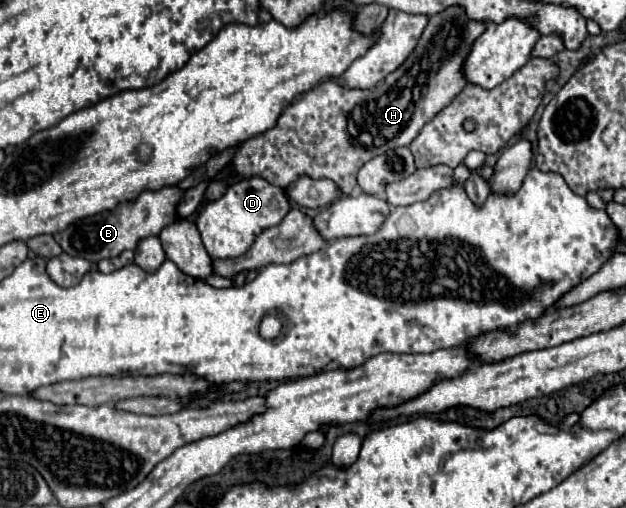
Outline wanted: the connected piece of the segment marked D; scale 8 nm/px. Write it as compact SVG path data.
M249 177L229 185L219 199L203 205L195 225L201 233L207 253L213 259L229 259L243 255L263 229L277 225L287 213L289 199L281 187L275 187L261 177Z

